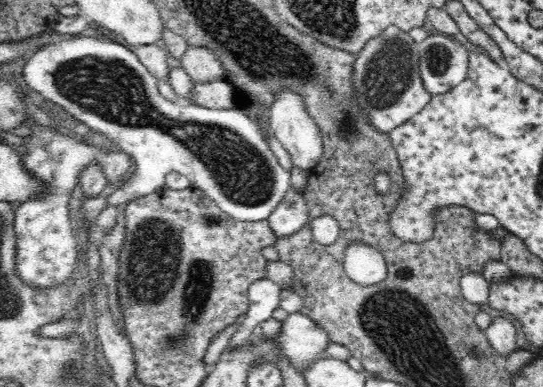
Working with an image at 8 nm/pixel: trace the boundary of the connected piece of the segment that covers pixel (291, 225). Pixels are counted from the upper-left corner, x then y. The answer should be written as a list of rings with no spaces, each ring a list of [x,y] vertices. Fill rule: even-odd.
[[[291,188],[288,190],[266,220],[276,238],[290,236],[308,222],[307,205],[303,195],[292,191]]]

